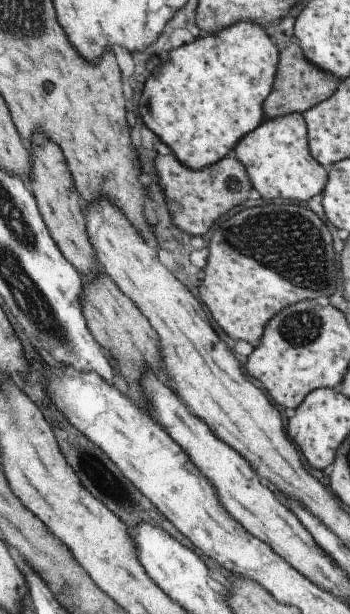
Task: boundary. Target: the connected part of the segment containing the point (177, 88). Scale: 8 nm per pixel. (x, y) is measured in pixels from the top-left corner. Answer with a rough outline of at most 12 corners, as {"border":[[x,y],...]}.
{"border":[[250,21],[175,48],[139,116],[184,166],[266,118],[279,51]]}

